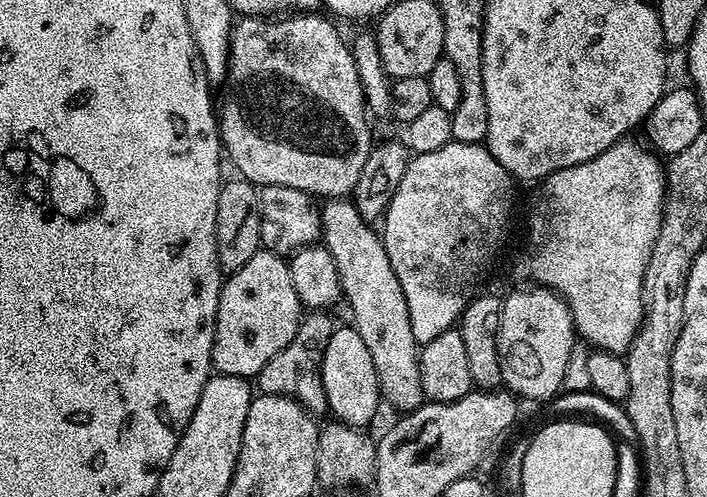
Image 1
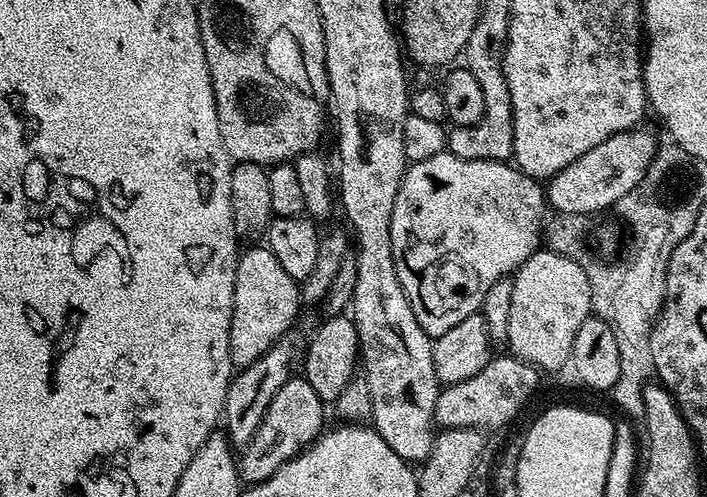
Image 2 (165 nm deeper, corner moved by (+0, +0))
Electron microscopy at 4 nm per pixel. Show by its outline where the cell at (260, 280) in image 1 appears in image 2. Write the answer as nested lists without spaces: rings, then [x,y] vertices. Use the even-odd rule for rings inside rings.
[[[248,246],[239,253],[234,278],[234,310],[230,322],[230,358],[237,369],[258,362],[278,338],[288,333],[297,323],[296,315],[302,309],[300,284],[282,270],[278,258],[267,246]]]

